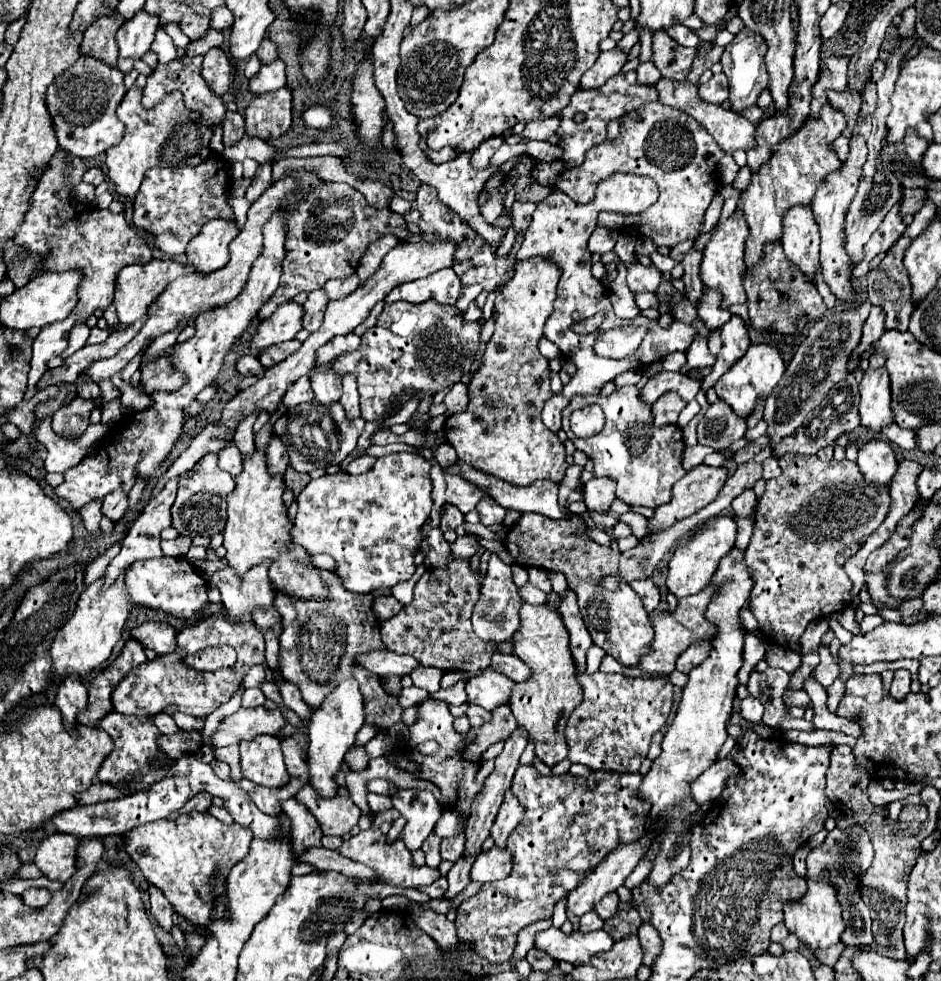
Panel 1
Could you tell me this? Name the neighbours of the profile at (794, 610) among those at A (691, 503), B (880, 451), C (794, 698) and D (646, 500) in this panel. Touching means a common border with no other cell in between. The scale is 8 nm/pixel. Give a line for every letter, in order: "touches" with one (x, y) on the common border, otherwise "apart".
A: apart
B: touches (865, 477)
C: apart
D: apart

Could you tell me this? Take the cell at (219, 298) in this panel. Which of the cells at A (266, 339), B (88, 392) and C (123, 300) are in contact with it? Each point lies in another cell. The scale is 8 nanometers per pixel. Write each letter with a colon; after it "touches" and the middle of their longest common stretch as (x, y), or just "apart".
A: apart
B: touches (90, 379)
C: touches (166, 288)

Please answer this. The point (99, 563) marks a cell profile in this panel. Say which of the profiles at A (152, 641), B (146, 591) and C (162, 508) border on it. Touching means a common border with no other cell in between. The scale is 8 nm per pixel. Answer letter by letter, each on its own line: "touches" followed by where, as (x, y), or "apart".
A: apart
B: apart
C: touches (113, 557)

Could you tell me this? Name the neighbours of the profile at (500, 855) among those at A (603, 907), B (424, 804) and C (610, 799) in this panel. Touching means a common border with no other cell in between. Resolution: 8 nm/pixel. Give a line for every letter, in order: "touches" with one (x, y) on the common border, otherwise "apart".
A: apart
B: apart
C: touches (511, 868)

